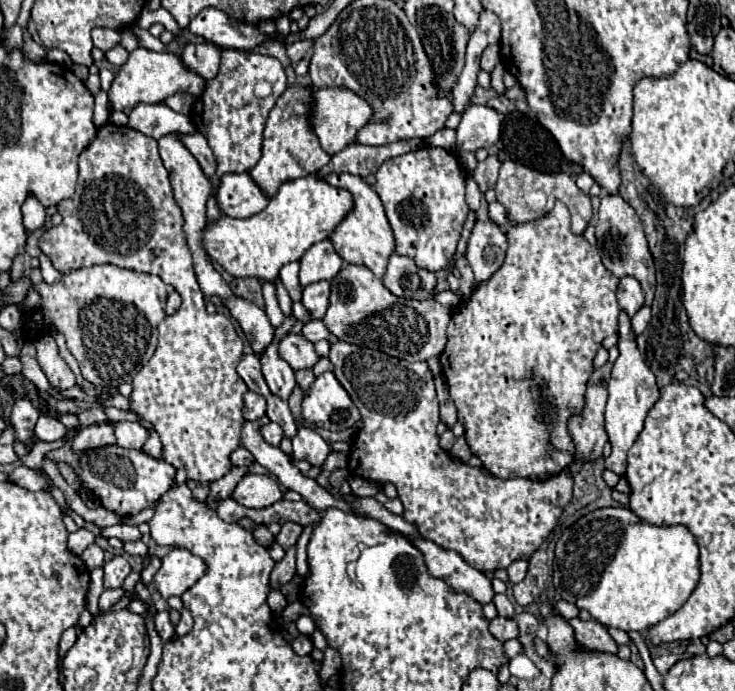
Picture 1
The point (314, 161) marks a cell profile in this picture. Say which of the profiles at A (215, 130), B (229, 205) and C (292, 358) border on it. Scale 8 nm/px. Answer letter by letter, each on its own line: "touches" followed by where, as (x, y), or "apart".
A: touches (263, 129)
B: touches (257, 185)
C: apart

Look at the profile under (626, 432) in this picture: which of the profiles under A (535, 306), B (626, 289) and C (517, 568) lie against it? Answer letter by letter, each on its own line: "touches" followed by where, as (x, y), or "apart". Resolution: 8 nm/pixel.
A: touches (617, 321)
B: touches (626, 313)
C: apart

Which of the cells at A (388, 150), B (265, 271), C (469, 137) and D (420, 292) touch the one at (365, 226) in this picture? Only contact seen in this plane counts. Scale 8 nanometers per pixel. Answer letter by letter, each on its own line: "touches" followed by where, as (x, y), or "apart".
A: touches (347, 173)
B: touches (349, 192)
C: apart
D: touches (386, 265)

